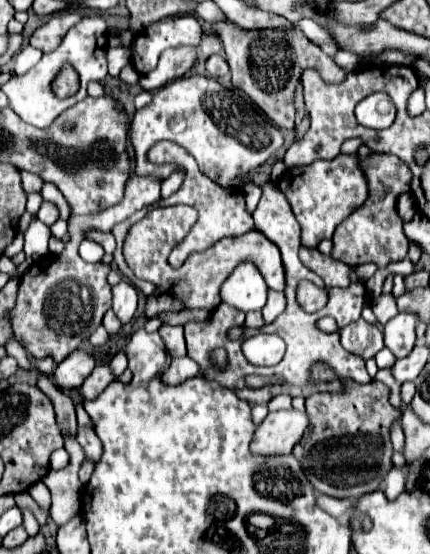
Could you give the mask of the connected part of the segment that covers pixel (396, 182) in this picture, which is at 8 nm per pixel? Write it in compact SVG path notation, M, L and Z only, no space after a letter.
M370 153L362 161L358 161L370 189L370 197L362 209L356 209L332 237L332 259L342 261L350 267L358 267L362 263L374 263L376 267L388 267L394 261L402 261L408 253L408 237L402 233L402 219L396 211L398 195L410 189L410 169L394 155L386 153Z

